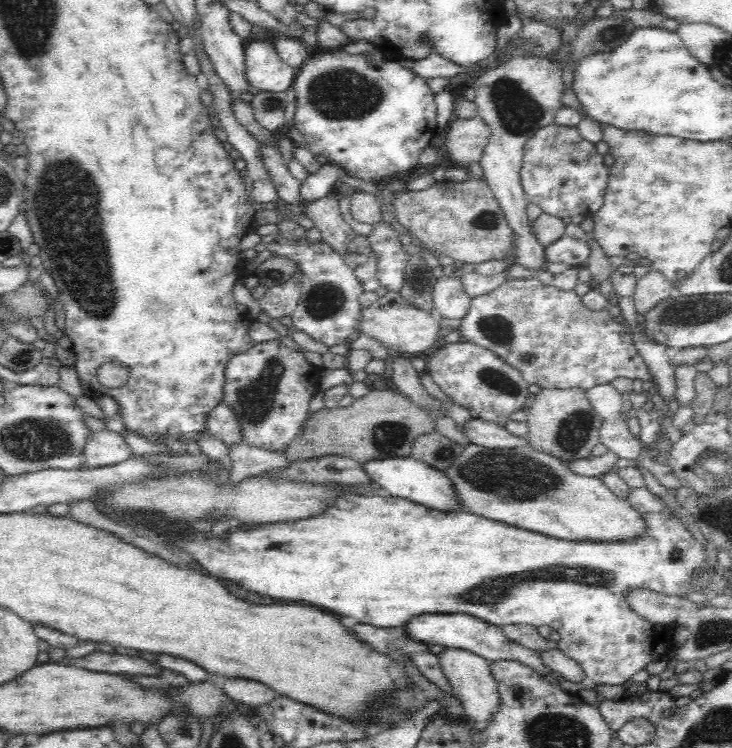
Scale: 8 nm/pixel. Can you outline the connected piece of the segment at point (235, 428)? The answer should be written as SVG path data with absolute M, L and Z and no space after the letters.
M222 402L208 412L208 420L206 420L206 430L204 432L208 436L222 441L226 446L238 444L237 442L242 441L238 415Z

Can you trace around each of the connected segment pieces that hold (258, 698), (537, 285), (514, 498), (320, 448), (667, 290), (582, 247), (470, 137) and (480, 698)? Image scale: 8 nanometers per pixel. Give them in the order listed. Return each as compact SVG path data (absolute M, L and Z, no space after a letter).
M230 678L224 682L224 692L228 698L238 700L252 708L269 703L277 695L272 687L246 678Z
M538 276L528 279L508 278L492 292L472 298L468 314L461 320L457 330L461 340L491 350L519 370L528 385L542 389L580 388L588 391L594 386L611 384L617 378L629 378L632 381L638 378L649 382L654 378L630 335L620 323L612 320L608 310L588 310L575 291L546 286Z
M527 444L514 449L486 449L469 445L456 463L444 473L456 489L461 510L510 526L520 526L520 529L548 535L550 538L574 542L616 542L644 535L647 530L640 511L625 498L616 496L601 478L576 474L561 461L537 452Z
M395 389L371 390L346 408L318 410L284 448L282 455L290 462L320 459L329 455L350 458L360 465L386 458L411 457L413 442L419 436L436 431L436 423L424 406L408 400Z
M652 267L646 276L637 279L635 291L631 294L635 309L640 314L648 312L656 304L672 295L672 284L661 272L652 269Z
M563 235L544 248L546 262L562 262L571 267L587 265L590 247L580 239Z
M455 118L449 124L444 140L446 154L454 164L467 170L470 164L481 161L490 137L490 129L482 118Z
M445 648L439 656L441 670L447 676L453 695L464 707L466 721L474 732L484 730L498 710L500 710L500 695L491 673L491 663L472 654L468 650Z

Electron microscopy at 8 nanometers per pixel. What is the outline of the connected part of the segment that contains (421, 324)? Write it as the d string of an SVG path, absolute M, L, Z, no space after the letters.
M387 292L360 311L357 334L365 334L381 342L391 352L410 357L416 355L416 352L424 352L434 347L434 341L438 338L438 331L441 329L438 325L440 319L435 311L420 310L419 307L412 306L400 293Z

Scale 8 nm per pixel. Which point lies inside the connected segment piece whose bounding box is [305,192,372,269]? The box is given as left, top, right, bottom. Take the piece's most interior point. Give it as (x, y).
(325, 214)

